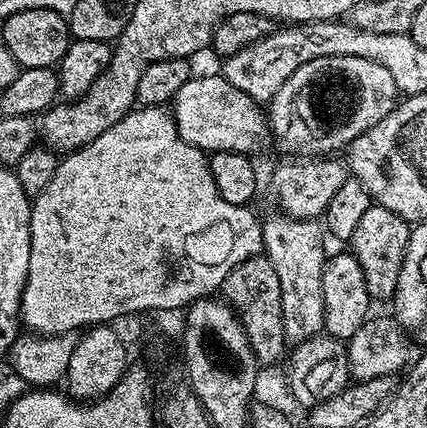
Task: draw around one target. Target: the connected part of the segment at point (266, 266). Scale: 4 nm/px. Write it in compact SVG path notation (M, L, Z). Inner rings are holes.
M265 256L252 257L232 268L224 280L220 294L242 321L258 363L266 367L281 358L283 361L288 343L284 332L284 316L280 310L280 276L276 276L276 268L272 268L270 259Z

